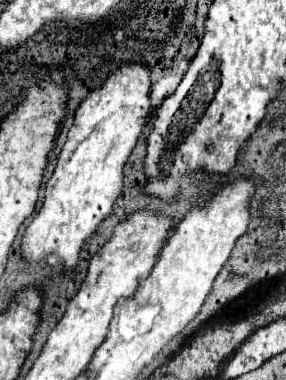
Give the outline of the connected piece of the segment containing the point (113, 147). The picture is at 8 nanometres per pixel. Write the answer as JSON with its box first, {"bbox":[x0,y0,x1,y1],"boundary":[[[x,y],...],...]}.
{"bbox":[22,61,152,271],"boundary":[[[130,61],[122,63],[116,69],[110,71],[108,79],[96,87],[88,97],[80,103],[80,107],[74,113],[74,123],[68,131],[66,143],[58,155],[56,169],[52,177],[46,183],[46,195],[42,209],[34,217],[34,221],[28,225],[24,237],[22,237],[22,257],[26,261],[32,261],[32,265],[38,265],[44,255],[56,253],[62,261],[66,261],[66,269],[72,271],[78,265],[78,253],[84,247],[84,243],[94,235],[96,227],[110,215],[112,205],[122,189],[122,171],[124,165],[138,141],[140,131],[146,125],[146,119],[152,113],[150,105],[150,67],[144,61]]]}

